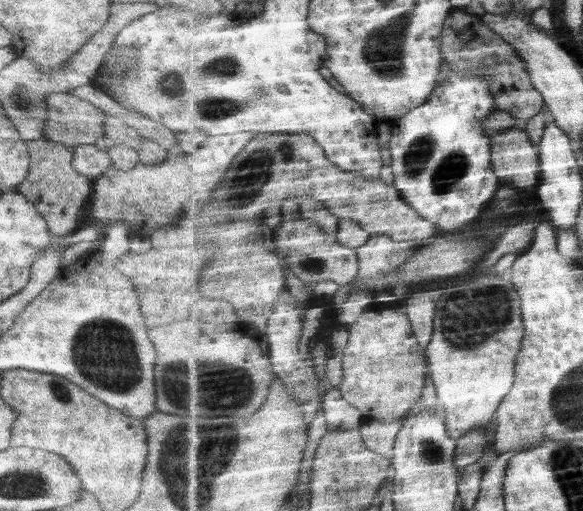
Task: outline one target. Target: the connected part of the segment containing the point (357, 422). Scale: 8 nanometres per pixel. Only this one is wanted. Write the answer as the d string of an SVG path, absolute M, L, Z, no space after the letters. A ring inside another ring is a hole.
M334 387L328 392L325 396L324 408L325 419L329 429L332 430L362 429L366 421L358 406L346 400L340 388Z

